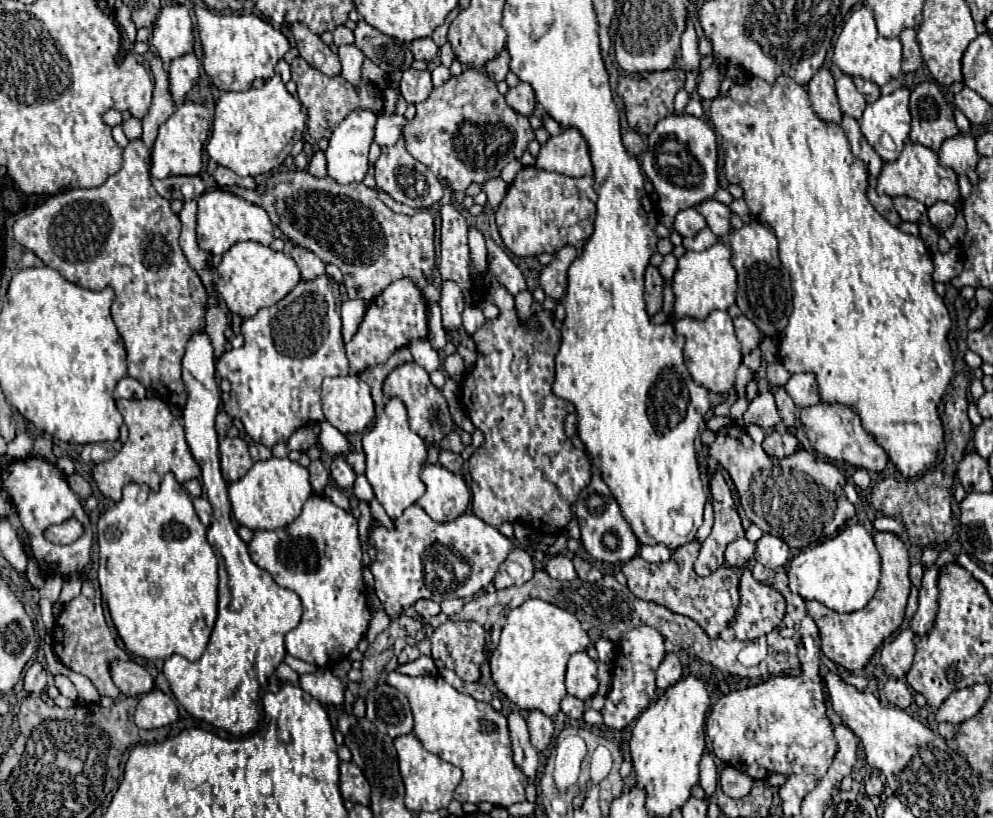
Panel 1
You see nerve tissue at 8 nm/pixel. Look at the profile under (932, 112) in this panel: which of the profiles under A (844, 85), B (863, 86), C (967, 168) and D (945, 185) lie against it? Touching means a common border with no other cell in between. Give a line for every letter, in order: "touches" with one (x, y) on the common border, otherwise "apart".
A: apart
B: apart
C: touches (947, 138)
D: touches (923, 145)

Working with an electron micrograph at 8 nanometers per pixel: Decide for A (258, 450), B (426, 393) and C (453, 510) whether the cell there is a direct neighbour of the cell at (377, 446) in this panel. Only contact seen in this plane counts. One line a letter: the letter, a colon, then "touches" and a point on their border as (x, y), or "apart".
A: apart
B: touches (407, 419)
C: touches (423, 483)

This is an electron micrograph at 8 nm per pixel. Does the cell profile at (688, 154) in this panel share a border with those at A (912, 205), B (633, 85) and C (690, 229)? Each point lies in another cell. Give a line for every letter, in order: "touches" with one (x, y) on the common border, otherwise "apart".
A: apart
B: touches (657, 123)
C: touches (677, 212)

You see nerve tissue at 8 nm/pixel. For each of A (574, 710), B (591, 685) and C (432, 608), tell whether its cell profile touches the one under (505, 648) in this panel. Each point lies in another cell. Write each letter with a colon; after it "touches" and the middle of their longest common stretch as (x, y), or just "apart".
A: touches (560, 703)
B: touches (566, 668)
C: apart

